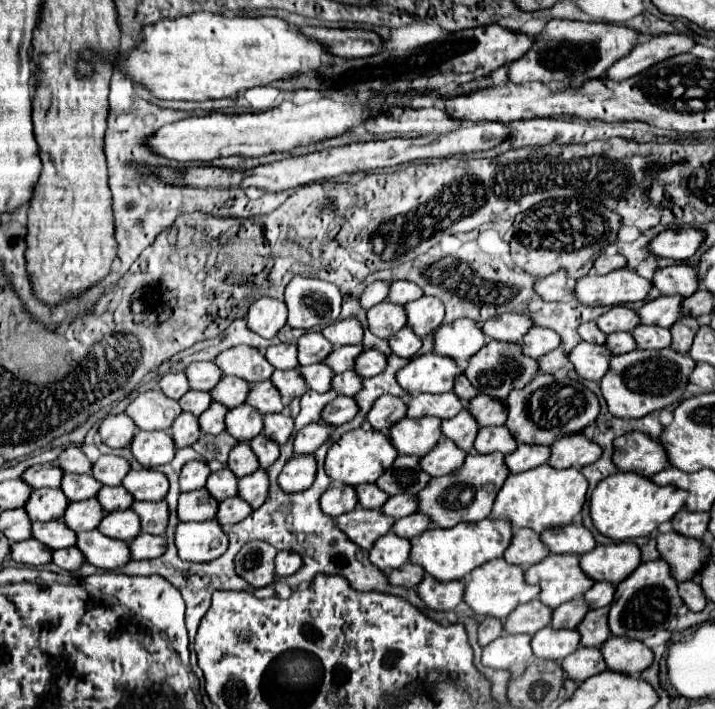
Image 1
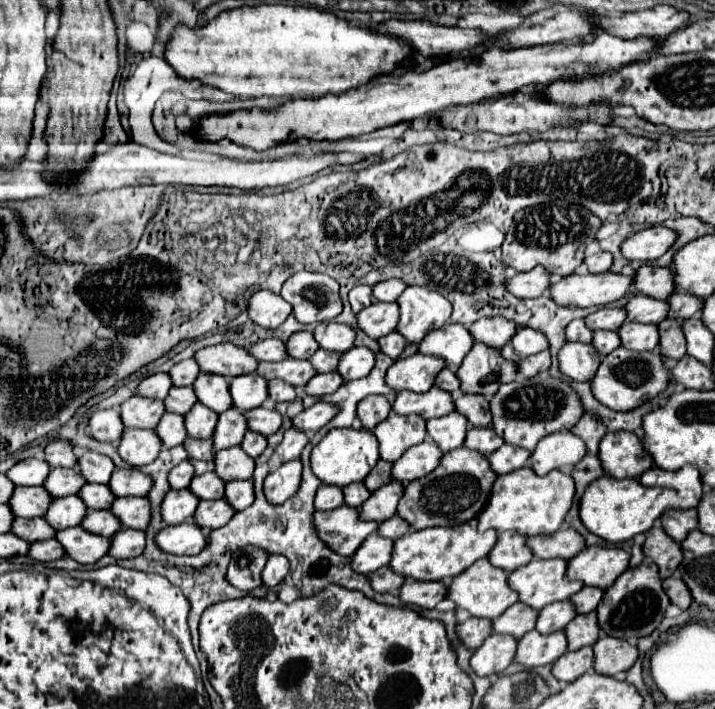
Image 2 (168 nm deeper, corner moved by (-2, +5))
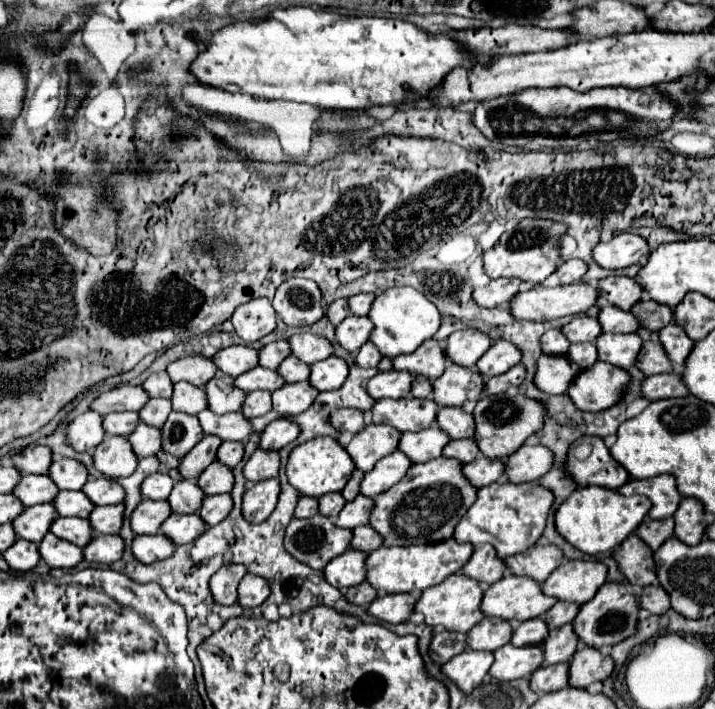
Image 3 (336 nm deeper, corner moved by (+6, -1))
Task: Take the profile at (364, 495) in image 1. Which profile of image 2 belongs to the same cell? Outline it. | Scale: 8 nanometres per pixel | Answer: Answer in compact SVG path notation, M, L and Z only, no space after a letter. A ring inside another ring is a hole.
M364 482L350 484L350 486L342 488L342 490L344 490L346 506L354 506L354 508L358 508L358 506L362 506L362 504L370 498L370 490L366 488L366 484L364 484Z

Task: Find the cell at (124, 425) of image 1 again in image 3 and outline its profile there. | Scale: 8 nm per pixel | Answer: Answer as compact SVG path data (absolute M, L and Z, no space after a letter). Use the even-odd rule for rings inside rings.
M84 412L76 416L66 428L66 438L76 452L92 452L104 438L102 416L96 412Z

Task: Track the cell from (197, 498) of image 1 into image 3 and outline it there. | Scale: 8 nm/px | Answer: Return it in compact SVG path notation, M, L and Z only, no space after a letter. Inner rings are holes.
M142 500L134 512L130 514L130 528L134 534L156 534L158 524L170 516L170 508L166 500L154 502L154 500Z

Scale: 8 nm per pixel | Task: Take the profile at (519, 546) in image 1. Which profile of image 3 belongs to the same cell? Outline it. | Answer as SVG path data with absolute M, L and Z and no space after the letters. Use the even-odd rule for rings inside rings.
M486 544L486 546L474 550L472 558L462 566L460 572L484 586L490 586L504 576L506 564L504 564L504 560L498 560L498 556L494 556L494 548L490 548L490 544Z

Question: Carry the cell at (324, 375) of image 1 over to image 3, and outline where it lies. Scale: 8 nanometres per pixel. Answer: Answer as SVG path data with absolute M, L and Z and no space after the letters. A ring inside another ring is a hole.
M258 366L258 368L252 368L250 372L240 374L234 380L234 384L236 384L236 388L240 388L240 390L244 390L248 394L248 392L254 392L254 390L274 392L276 388L282 388L286 382L274 370L266 370L262 366Z

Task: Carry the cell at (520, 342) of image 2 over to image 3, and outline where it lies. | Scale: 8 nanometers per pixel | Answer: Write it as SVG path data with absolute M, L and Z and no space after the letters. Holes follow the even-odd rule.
M498 340L486 350L486 354L478 360L476 366L484 378L492 378L508 372L512 366L520 362L520 358L522 356L518 356L518 350L514 348L514 344L508 344L506 340Z

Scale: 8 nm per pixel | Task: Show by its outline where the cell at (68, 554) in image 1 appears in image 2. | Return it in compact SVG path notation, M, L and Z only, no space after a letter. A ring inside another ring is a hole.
M42 540L42 542L34 542L30 546L28 556L38 562L52 562L52 560L64 558L66 552L62 550L62 544L58 544L58 540Z

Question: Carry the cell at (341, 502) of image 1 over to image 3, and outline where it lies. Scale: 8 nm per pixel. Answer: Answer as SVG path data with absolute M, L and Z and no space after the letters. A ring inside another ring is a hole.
M300 496L294 516L296 518L310 518L314 514L318 514L318 500L310 500L308 496Z

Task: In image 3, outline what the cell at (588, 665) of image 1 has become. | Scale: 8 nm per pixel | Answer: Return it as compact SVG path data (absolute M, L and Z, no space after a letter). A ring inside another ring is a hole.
M568 664L544 666L532 672L530 688L534 692L556 692L568 686Z

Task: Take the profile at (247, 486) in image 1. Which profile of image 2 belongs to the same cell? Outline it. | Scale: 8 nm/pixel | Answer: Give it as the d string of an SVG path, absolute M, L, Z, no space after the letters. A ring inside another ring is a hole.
M232 480L226 484L226 500L234 510L244 510L254 502L252 480Z

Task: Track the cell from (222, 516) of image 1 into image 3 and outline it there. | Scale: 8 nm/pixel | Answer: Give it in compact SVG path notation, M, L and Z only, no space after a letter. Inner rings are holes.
M170 514L162 526L160 526L160 532L172 540L176 546L180 544L188 544L190 540L196 540L202 530L206 526L202 524L202 520L198 520L198 514L192 514L192 516L174 516Z

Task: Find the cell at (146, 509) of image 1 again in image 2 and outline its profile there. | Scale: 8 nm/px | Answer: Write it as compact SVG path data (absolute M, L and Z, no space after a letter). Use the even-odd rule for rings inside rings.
M116 498L110 508L124 528L146 530L150 524L150 500L148 498Z

